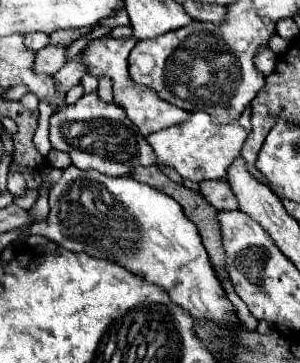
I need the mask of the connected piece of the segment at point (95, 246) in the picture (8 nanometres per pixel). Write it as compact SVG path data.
M70 165L50 189L48 219L34 223L26 233L44 235L76 253L116 261L144 281L164 287L172 303L180 305L194 319L200 317L230 325L240 323L236 307L228 301L210 265L196 225L186 219L172 197L132 177L108 177Z

